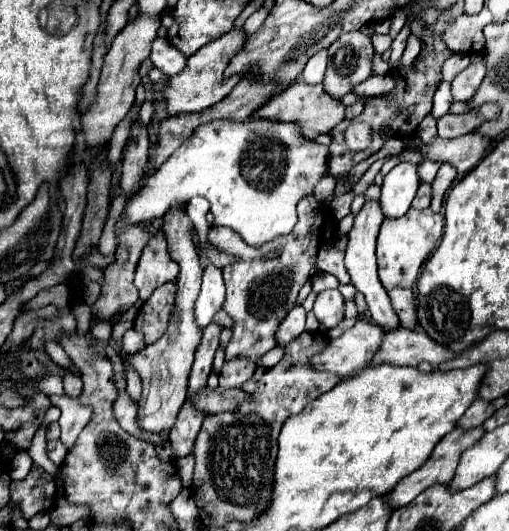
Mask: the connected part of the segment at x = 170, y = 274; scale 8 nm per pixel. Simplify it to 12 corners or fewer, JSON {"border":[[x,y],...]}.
{"border":[[152,236],[142,250],[134,284],[146,302],[158,286],[176,280],[180,266],[166,236]]}

